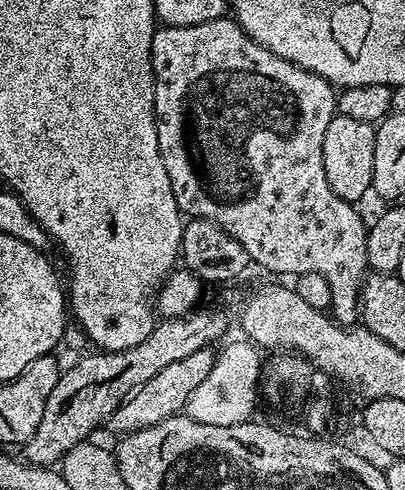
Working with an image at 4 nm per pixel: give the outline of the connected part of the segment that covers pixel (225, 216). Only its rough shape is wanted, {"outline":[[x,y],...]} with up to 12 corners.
{"outline":[[234,18],[153,37],[184,216],[361,315],[337,91]]}

